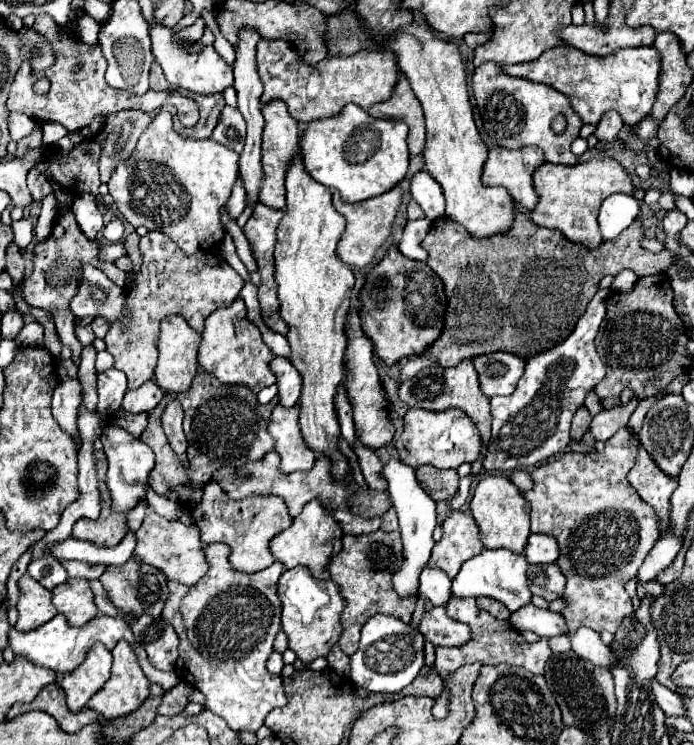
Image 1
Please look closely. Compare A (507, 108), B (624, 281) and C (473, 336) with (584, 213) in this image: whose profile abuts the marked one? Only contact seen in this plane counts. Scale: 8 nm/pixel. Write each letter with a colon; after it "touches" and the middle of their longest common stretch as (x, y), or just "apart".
A: touches (561, 163)
B: apart
C: touches (562, 234)

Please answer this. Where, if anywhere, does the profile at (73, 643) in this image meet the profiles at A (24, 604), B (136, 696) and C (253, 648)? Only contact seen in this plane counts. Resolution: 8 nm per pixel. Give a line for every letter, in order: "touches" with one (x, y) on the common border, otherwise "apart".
A: touches (35, 628)
B: touches (137, 657)
C: touches (176, 675)

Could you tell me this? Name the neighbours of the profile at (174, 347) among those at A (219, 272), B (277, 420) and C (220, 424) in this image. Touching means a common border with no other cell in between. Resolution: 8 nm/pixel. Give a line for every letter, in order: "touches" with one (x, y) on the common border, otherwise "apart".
A: touches (159, 332)
B: apart
C: touches (188, 387)

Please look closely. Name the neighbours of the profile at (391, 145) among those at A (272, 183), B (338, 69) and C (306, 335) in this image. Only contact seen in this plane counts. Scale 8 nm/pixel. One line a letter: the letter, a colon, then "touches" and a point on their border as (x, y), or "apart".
A: touches (299, 140)
B: touches (338, 113)
C: touches (310, 174)

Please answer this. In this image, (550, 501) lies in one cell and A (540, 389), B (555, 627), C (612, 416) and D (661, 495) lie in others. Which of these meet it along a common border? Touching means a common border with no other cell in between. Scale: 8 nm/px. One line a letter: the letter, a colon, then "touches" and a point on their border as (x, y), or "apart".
A: touches (542, 463)
B: touches (565, 622)
C: touches (614, 433)
D: touches (640, 495)

